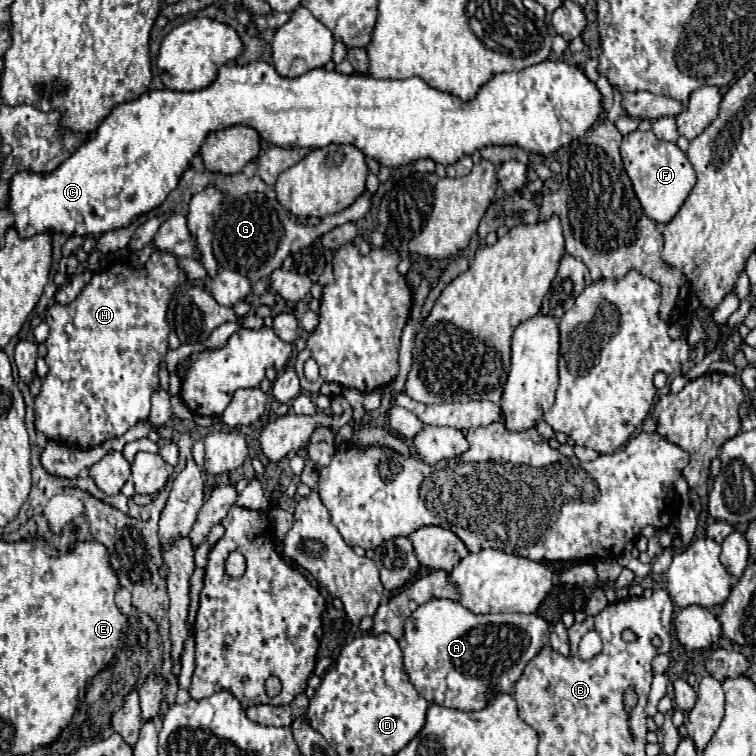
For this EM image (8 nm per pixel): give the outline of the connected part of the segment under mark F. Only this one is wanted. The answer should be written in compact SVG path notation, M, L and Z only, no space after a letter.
M632 131L620 145L624 169L634 185L642 209L656 223L668 223L696 185L696 171L676 143L660 141L652 131Z

